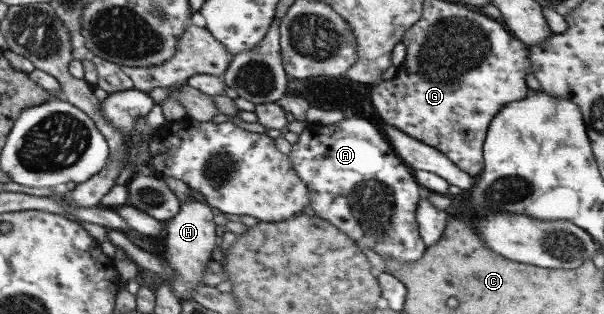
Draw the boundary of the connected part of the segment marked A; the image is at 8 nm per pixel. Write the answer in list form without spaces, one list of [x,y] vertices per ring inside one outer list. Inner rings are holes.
[[[343,118],[341,122],[337,122],[333,125],[314,125],[308,124],[307,127],[298,135],[298,140],[295,144],[291,145],[289,150],[288,162],[291,163],[295,174],[304,183],[304,186],[308,190],[308,204],[314,210],[314,213],[323,220],[331,223],[337,230],[340,230],[343,234],[346,234],[350,239],[353,239],[358,246],[364,246],[373,253],[379,255],[379,257],[394,258],[401,262],[413,262],[419,260],[424,254],[427,246],[421,240],[418,233],[418,224],[414,215],[418,200],[422,195],[422,189],[415,183],[413,179],[411,169],[402,162],[402,160],[391,149],[387,138],[378,132],[367,120],[363,118]]]

